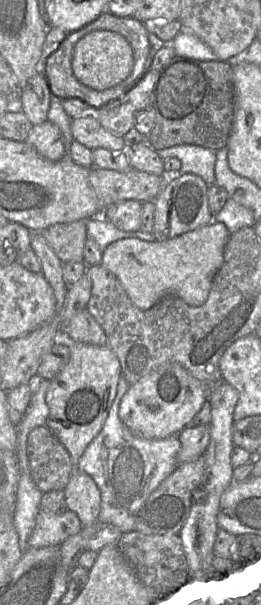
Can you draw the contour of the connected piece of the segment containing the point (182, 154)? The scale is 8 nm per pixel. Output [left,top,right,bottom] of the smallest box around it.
[157,145,216,187]

